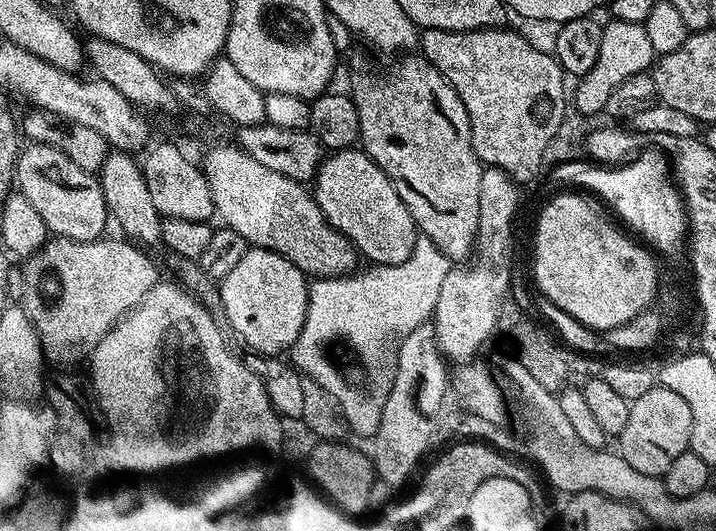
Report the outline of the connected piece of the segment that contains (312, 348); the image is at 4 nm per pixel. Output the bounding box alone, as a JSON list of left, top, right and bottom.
[290,238,450,438]

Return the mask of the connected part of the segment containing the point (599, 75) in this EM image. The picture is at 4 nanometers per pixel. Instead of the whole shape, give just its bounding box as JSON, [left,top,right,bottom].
[570,19,657,116]

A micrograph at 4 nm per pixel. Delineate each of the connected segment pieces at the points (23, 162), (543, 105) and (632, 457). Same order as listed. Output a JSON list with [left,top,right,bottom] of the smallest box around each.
[[15,142,110,240],[418,26,566,186],[618,386,692,477]]

